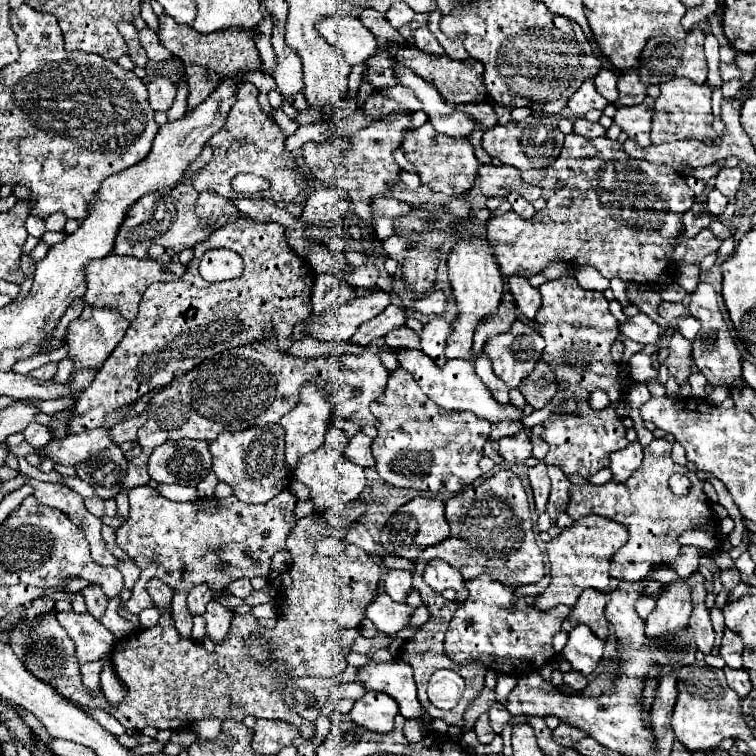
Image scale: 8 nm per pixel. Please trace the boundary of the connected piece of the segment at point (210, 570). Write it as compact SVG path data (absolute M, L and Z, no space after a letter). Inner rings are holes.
M149 485L133 487L129 491L129 507L131 507L129 519L123 523L123 527L117 529L117 545L139 565L141 577L131 591L131 599L123 607L133 615L139 615L147 607L153 607L153 601L147 597L145 591L145 583L151 577L163 579L173 587L173 591L191 591L199 583L209 583L209 587L217 591L239 577L247 577L247 579L261 575L265 577L269 573L273 553L285 549L285 539L295 525L295 517L293 517L295 503L297 497L289 487L279 495L275 495L271 501L267 501L265 505L247 505L241 503L237 497L227 497L227 499L205 497L189 503L175 503L161 497ZM221 563L225 563L225 569L219 569Z

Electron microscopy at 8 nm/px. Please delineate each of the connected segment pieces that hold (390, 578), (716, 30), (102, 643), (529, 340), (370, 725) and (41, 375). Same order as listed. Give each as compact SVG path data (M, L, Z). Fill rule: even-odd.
M391 569L385 579L385 591L393 601L405 601L411 591L411 571Z
M711 15L709 19L707 19L709 23L711 23L711 33L717 37L717 41L719 41L719 45L729 45L729 41L725 39L725 33L723 33L723 27L721 27L721 21L717 19L717 15Z
M57 613L57 621L61 623L61 627L65 627L75 643L75 655L79 665L101 659L115 645L115 637L89 613Z
M517 319L507 333L487 339L485 353L493 361L495 375L501 377L509 389L515 389L533 371L543 347L545 341L535 327Z
M367 691L361 699L355 701L349 717L375 733L389 733L393 729L393 719L399 713L397 703L385 695L385 693L377 693L377 691Z
M47 363L47 365L43 365L43 367L35 369L35 371L31 371L31 375L37 377L37 379L43 379L43 381L53 379L53 375L57 373L57 365L59 365L59 363Z

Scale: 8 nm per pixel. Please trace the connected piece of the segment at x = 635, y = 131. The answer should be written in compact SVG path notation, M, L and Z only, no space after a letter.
M647 97L645 103L633 105L633 107L619 107L613 121L627 133L629 139L633 139L641 147L649 147L651 139L651 111L653 111L653 99Z

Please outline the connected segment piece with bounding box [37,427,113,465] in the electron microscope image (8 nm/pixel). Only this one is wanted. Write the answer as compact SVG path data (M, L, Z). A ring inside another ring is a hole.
M99 427L99 429L79 433L79 435L51 439L51 443L47 443L45 451L39 449L37 453L45 453L55 463L61 463L61 465L77 465L77 463L89 459L91 455L101 453L109 445L113 445L113 437L109 435L109 429Z

